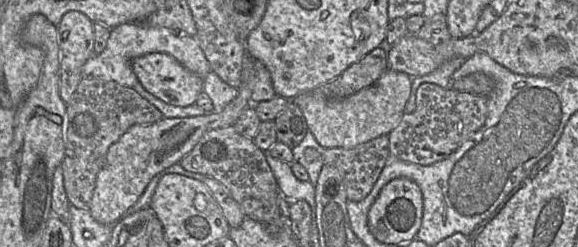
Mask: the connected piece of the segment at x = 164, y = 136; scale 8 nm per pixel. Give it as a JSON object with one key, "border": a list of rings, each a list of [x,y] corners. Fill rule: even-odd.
{"border":[[[245,52],[238,95],[221,112],[186,118],[162,118],[149,125],[133,125],[113,143],[108,149],[105,164],[96,177],[89,207],[92,217],[101,224],[116,223],[137,202],[151,179],[177,164],[206,132],[233,126],[245,109],[253,108],[251,95],[256,82],[255,62]]]}

